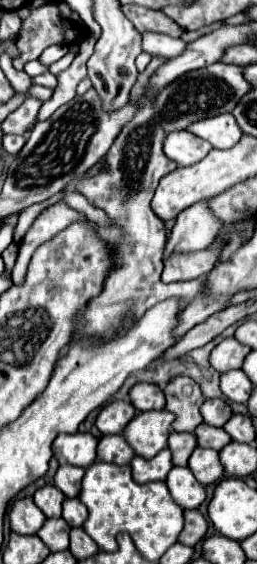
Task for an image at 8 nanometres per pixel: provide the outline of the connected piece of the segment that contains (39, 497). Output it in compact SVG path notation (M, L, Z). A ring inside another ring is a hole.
M44 485L34 493L34 503L42 509L46 517L60 517L64 499L66 497L62 495L62 491L58 491L58 487L54 485Z

